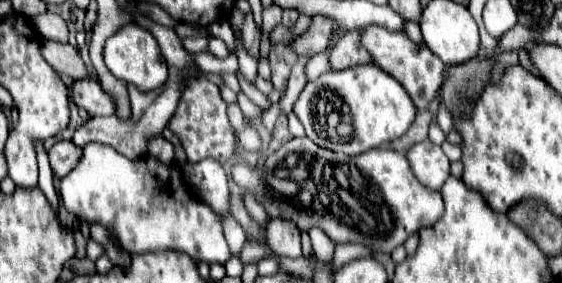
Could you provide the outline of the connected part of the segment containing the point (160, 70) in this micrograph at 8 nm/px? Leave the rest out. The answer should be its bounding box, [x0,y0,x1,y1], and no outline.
[105,24,167,92]

